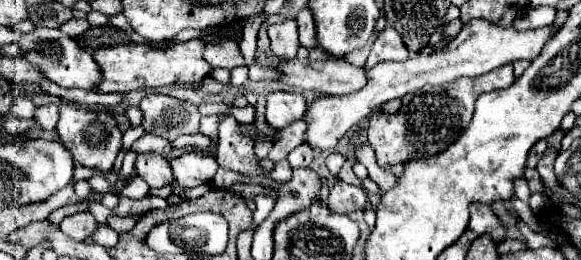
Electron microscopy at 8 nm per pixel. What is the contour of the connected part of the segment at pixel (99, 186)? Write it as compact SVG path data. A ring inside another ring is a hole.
M95 174L95 176L93 176L93 178L89 178L87 182L91 184L91 190L93 190L93 192L99 192L99 194L115 192L115 186L113 186L113 184L109 184L109 182L105 180L105 176L101 176L101 174Z

